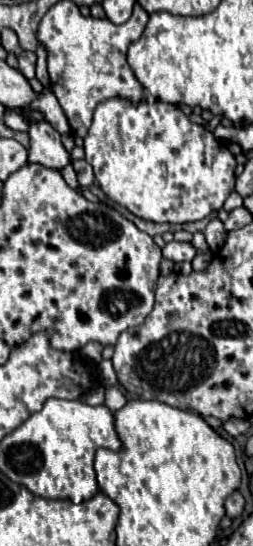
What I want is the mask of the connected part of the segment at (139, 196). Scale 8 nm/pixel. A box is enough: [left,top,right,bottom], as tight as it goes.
[84,99,234,225]

